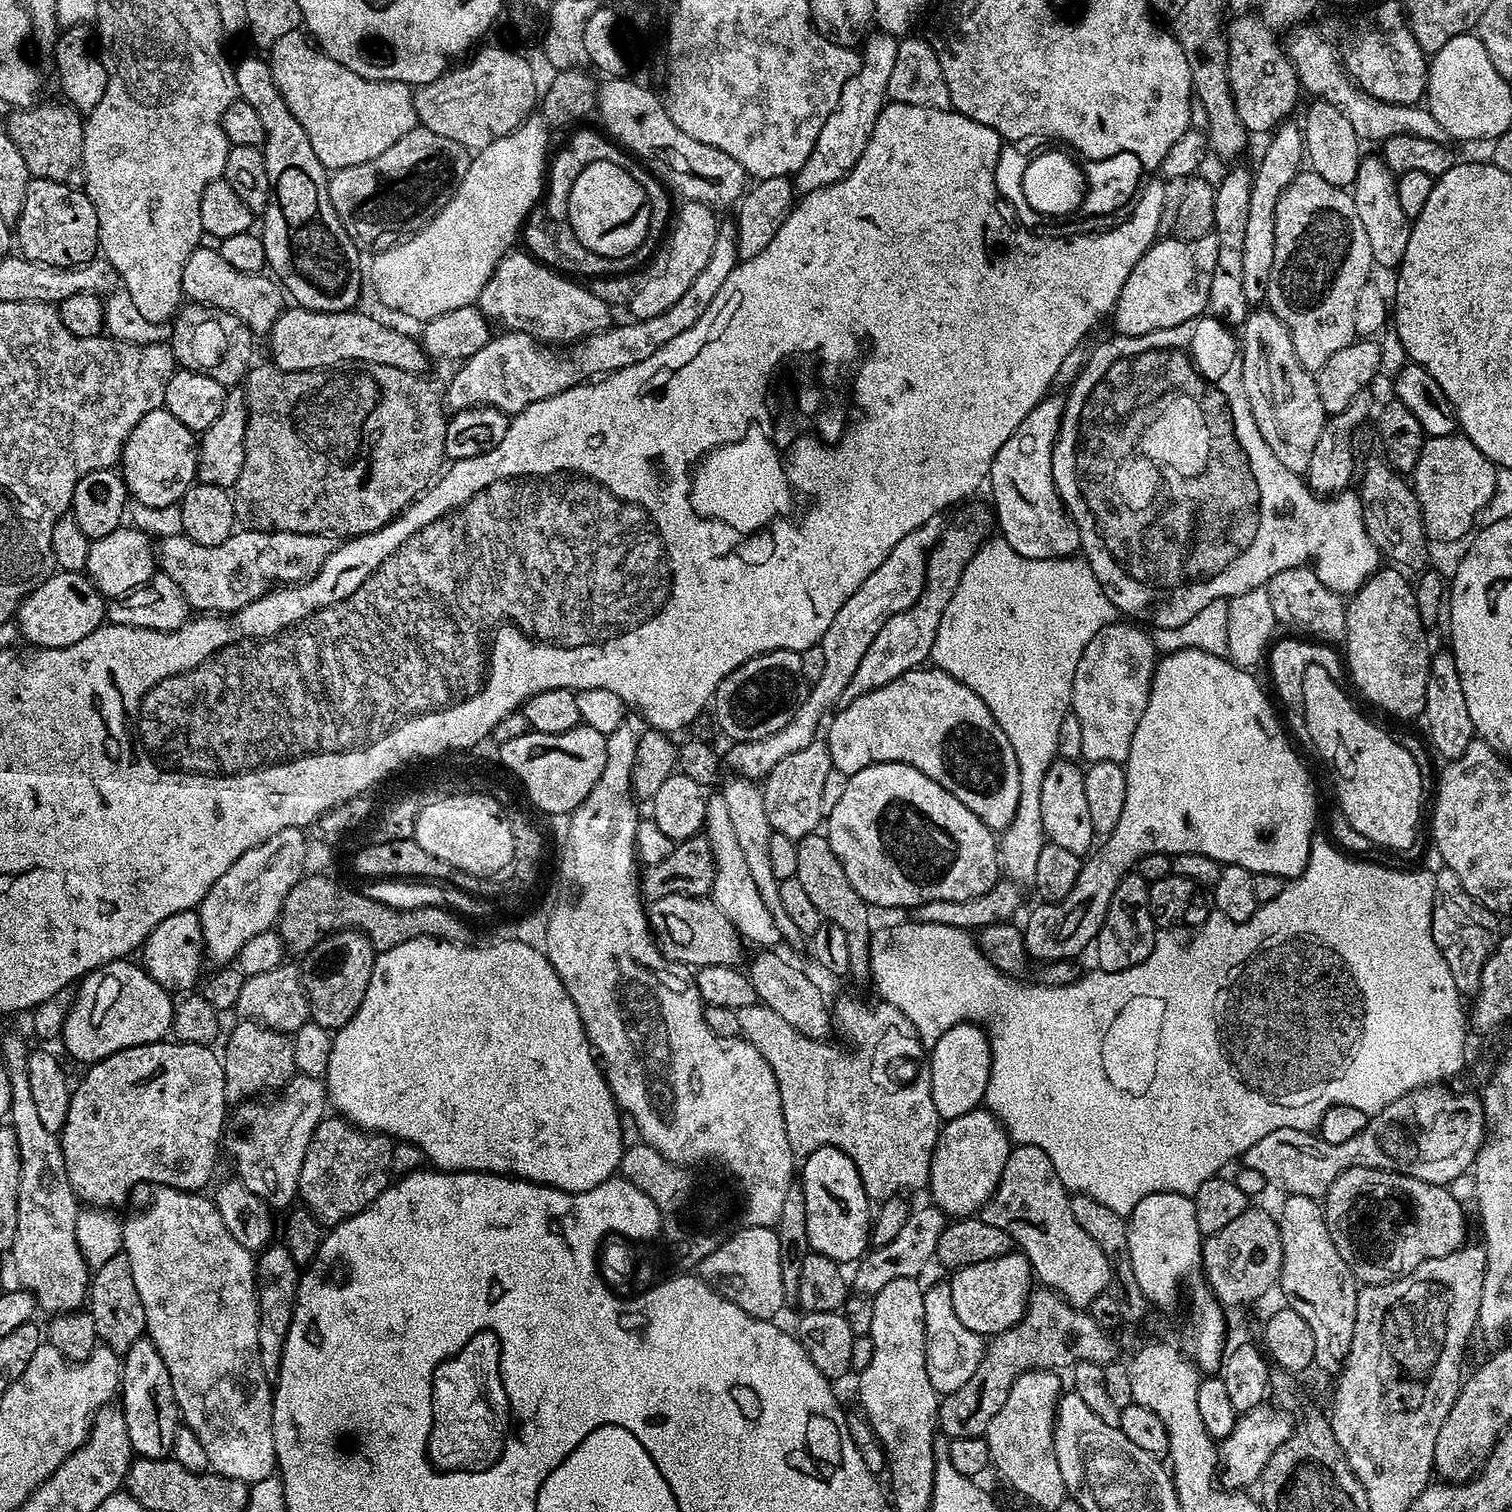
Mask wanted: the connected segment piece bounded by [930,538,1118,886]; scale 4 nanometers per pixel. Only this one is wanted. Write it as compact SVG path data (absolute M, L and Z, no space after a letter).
M989 538L981 544L979 550L970 558L970 562L962 570L962 578L958 582L958 590L954 590L954 598L950 598L950 606L946 606L946 614L942 614L942 623L938 625L938 634L934 637L934 646L930 657L931 663L940 668L950 678L962 682L962 686L968 686L986 702L990 714L994 714L994 722L1002 726L1002 734L1010 738L1010 746L1014 746L1014 758L1018 758L1018 770L1020 778L1020 797L1018 798L1018 810L1014 810L1014 818L1010 826L1004 829L998 840L1000 849L1001 867L1005 875L1018 886L1033 885L1035 867L1038 866L1039 855L1042 846L1046 843L1044 827L1042 826L1042 782L1046 779L1046 770L1058 759L1058 730L1062 730L1062 718L1070 715L1072 706L1072 687L1074 686L1074 670L1078 670L1078 658L1082 658L1082 650L1090 643L1090 638L1102 630L1102 626L1117 623L1118 613L1114 602L1106 598L1104 587L1098 582L1094 570L1088 561L1083 558L1069 558L1066 560L1039 560L1038 558L1022 558L1014 546L1010 546L1002 538Z

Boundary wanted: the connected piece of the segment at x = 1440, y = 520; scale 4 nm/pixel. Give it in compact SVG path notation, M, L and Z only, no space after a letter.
M1463 434L1425 439L1422 454L1418 454L1418 466L1410 474L1410 483L1420 503L1429 541L1452 544L1473 531L1472 523L1477 523L1481 510L1494 494L1497 471L1492 460Z

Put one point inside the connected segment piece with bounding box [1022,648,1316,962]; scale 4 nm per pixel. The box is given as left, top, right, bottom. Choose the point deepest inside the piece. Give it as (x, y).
(1211, 771)

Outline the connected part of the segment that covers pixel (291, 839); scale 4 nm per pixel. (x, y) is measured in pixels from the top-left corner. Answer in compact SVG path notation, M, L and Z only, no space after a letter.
M287 828L242 854L207 891L197 907L202 926L204 954L211 967L229 965L242 946L255 934L269 931L277 923L286 894L303 879L307 837L299 828Z

